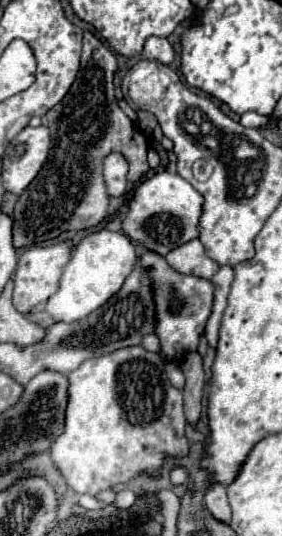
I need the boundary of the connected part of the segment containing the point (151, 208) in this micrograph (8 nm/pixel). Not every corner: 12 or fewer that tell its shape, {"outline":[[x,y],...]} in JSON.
{"outline":[[168,170],[138,184],[122,230],[166,256],[198,238],[202,194]]}

